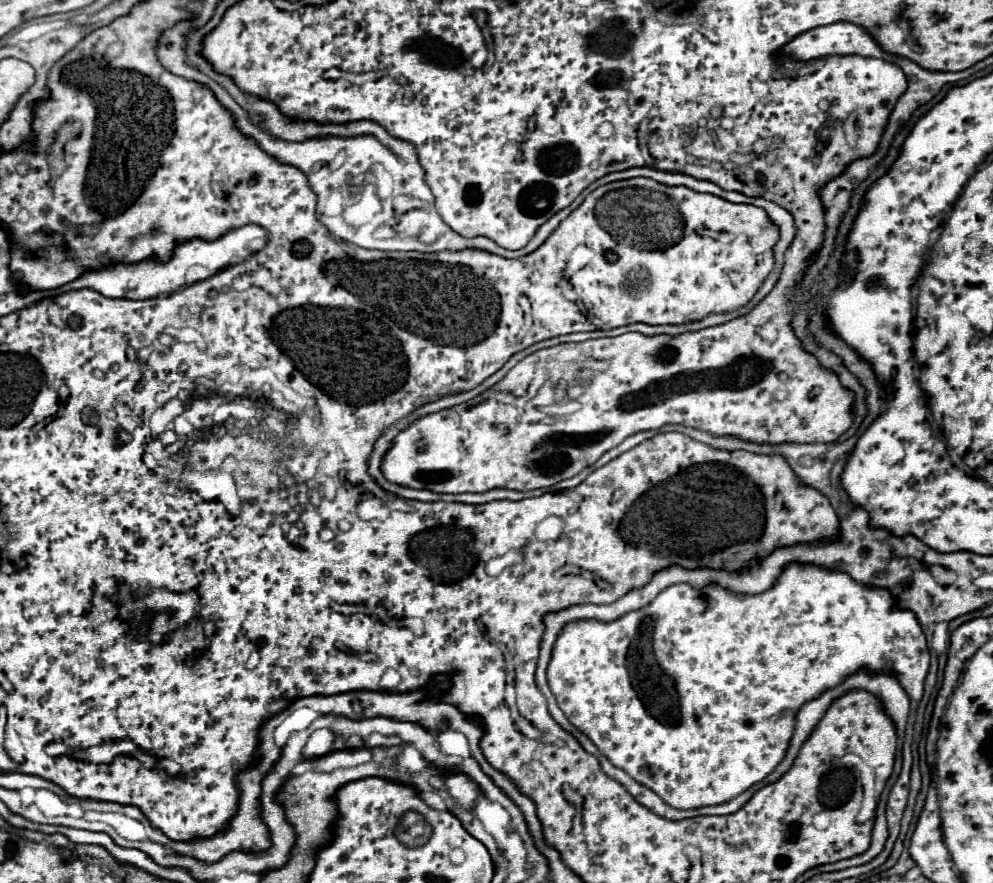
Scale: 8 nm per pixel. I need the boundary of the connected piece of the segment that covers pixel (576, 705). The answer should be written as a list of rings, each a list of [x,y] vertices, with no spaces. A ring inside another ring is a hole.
[[[788,563],[782,569],[776,583],[772,585],[772,589],[758,595],[736,595],[720,587],[718,583],[704,585],[702,589],[692,587],[688,583],[678,583],[660,591],[650,605],[630,611],[616,621],[604,623],[594,619],[578,619],[566,623],[552,647],[552,659],[548,663],[546,677],[548,677],[550,691],[554,693],[568,721],[574,727],[578,727],[584,735],[588,735],[592,743],[598,747],[598,751],[604,757],[608,757],[614,767],[626,771],[630,777],[634,777],[634,781],[658,793],[658,797],[662,797],[662,801],[666,801],[666,805],[674,809],[698,809],[708,805],[720,805],[738,797],[754,783],[764,781],[774,771],[774,767],[786,757],[786,749],[790,747],[790,739],[794,733],[796,713],[804,703],[820,697],[824,691],[840,685],[846,677],[858,671],[870,673],[870,665],[889,663],[892,665],[894,677],[898,679],[898,683],[904,687],[904,691],[912,701],[910,711],[914,717],[914,711],[922,699],[924,679],[930,665],[930,653],[928,653],[926,637],[914,613],[910,609],[898,607],[896,603],[898,603],[896,597],[884,587],[862,585],[854,581],[846,571],[826,569],[814,563]]]

